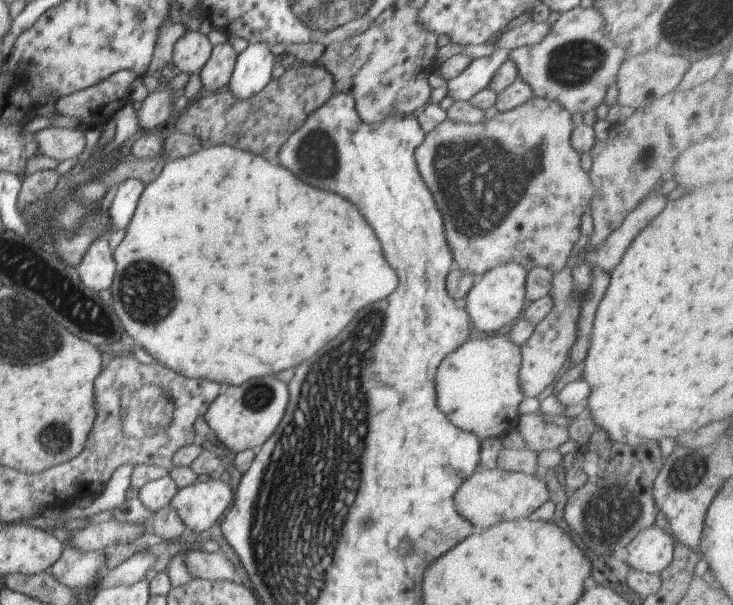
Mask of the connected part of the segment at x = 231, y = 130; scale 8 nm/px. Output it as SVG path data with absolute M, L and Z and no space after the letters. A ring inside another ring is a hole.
M299 64L292 66L291 69L277 79L270 79L266 86L249 99L235 99L234 95L228 91L227 87L222 87L220 91L214 91L210 95L202 95L199 100L192 100L190 105L177 120L174 120L172 130L181 133L192 134L201 140L202 146L211 145L232 145L234 148L250 151L251 153L264 156L270 160L270 164L278 164L279 148L282 143L305 121L305 118L320 108L332 94L335 89L333 75L326 67L322 65Z

